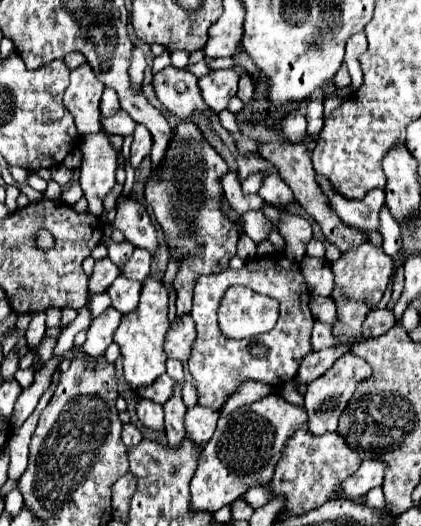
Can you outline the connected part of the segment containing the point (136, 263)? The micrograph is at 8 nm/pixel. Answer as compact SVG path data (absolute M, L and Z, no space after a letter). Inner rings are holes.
M135 248L133 256L127 260L127 264L121 268L121 274L143 282L151 272L151 254L143 248Z

